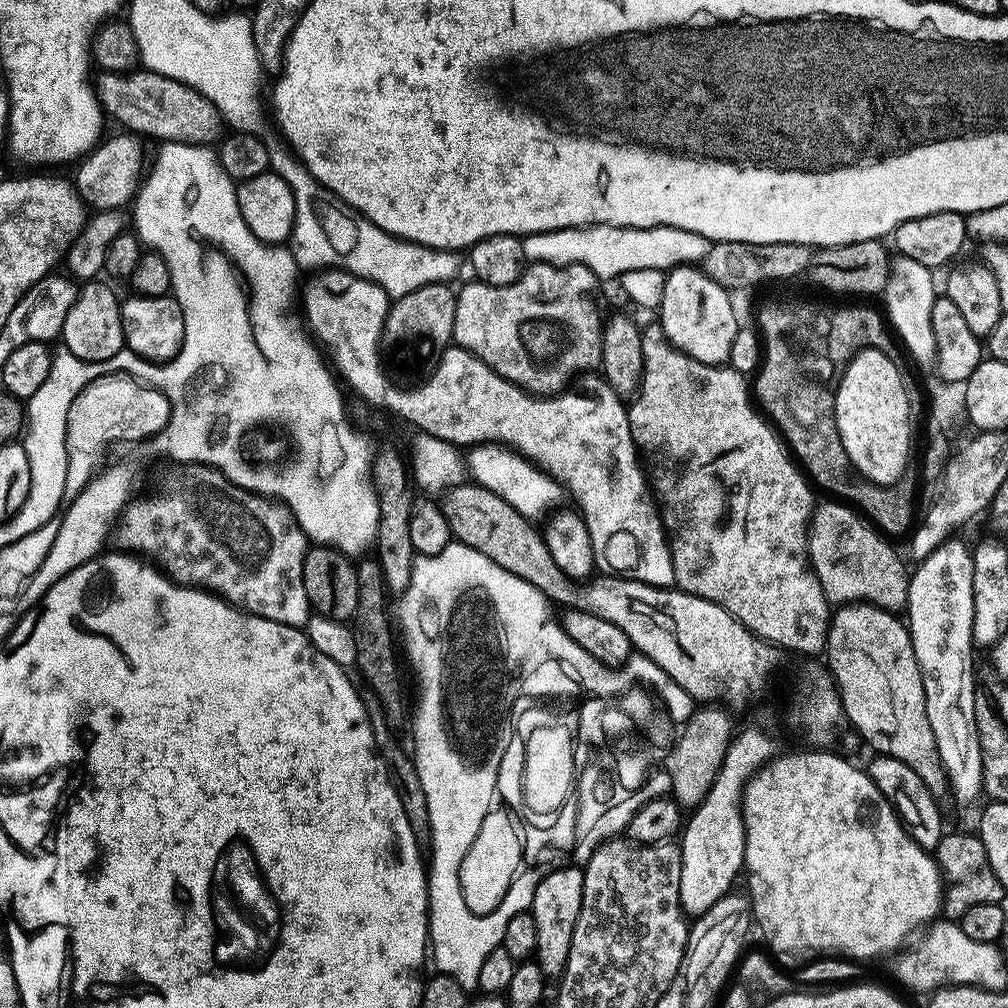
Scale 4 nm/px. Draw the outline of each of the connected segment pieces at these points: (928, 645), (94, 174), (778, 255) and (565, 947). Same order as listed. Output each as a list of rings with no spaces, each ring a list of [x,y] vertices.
[[[949,538],[944,541],[944,543],[939,544],[937,548],[931,552],[928,557],[922,561],[919,561],[915,565],[914,571],[911,573],[910,579],[908,581],[908,603],[906,605],[906,613],[908,612],[908,616],[906,615],[906,623],[908,626],[908,632],[912,635],[912,645],[914,646],[914,654],[916,655],[916,661],[918,662],[918,666],[920,667],[920,673],[922,674],[922,686],[924,687],[924,693],[926,694],[926,718],[930,718],[930,730],[934,730],[934,742],[938,746],[938,758],[942,766],[944,767],[944,775],[946,777],[947,787],[952,788],[952,796],[957,800],[960,804],[972,804],[976,799],[981,799],[982,793],[984,791],[984,779],[982,778],[982,750],[980,749],[980,739],[978,738],[978,726],[976,725],[976,715],[974,714],[974,694],[976,693],[976,685],[978,683],[977,673],[974,671],[974,664],[972,668],[972,651],[974,651],[974,645],[972,642],[972,631],[974,630],[974,562],[972,561],[972,548],[969,545],[964,545],[962,541],[956,540],[957,538]]]
[[[128,134],[114,136],[101,141],[80,163],[74,175],[74,187],[80,198],[91,209],[97,211],[117,211],[129,205],[136,193],[144,172],[142,166],[141,141]]]
[[[742,242],[713,243],[710,254],[702,261],[703,271],[722,287],[752,288],[755,284],[768,284],[771,280],[792,280],[814,264],[814,252],[809,245],[798,242],[770,242],[769,244],[743,244]]]
[[[569,866],[545,872],[542,882],[538,882],[534,890],[530,909],[534,923],[538,925],[538,946],[534,959],[545,977],[559,978],[564,974],[564,967],[570,958],[570,938],[574,938],[574,922],[578,922],[578,914],[582,910],[583,885],[583,867]]]

